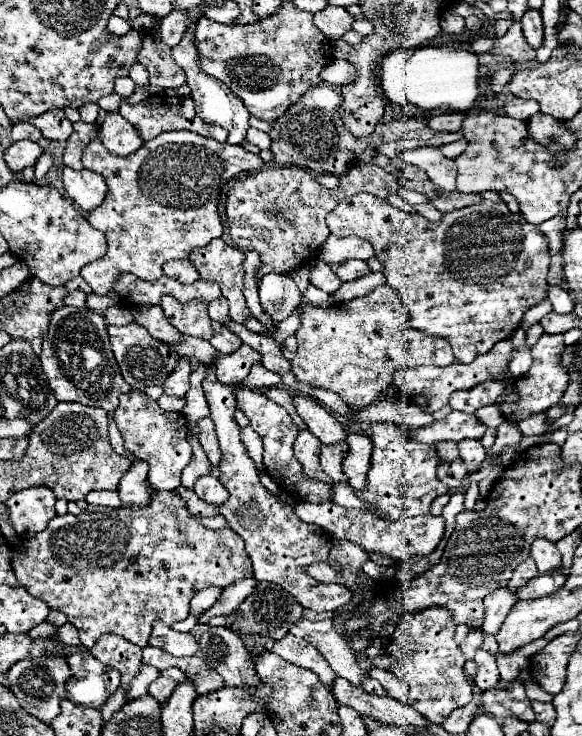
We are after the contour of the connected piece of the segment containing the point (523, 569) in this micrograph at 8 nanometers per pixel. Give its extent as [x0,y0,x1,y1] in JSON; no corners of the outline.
[508,556,538,592]

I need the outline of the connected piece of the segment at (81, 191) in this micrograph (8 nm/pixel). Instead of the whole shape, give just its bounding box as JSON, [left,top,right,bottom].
[64,168,108,212]

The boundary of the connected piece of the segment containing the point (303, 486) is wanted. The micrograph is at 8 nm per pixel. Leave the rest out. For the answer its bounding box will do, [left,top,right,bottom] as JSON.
[234,388,332,502]

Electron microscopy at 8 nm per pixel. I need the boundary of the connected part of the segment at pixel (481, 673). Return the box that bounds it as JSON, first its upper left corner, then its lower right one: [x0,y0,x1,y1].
[476,650,500,690]

